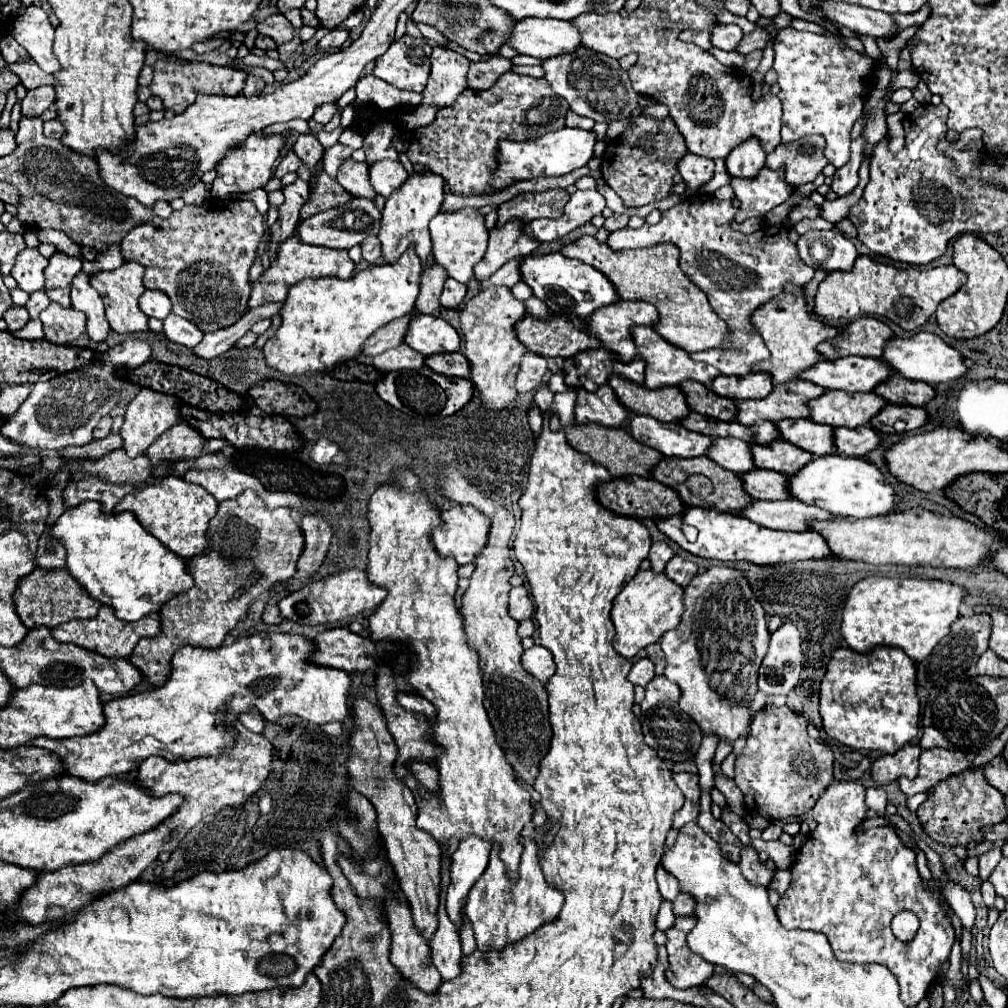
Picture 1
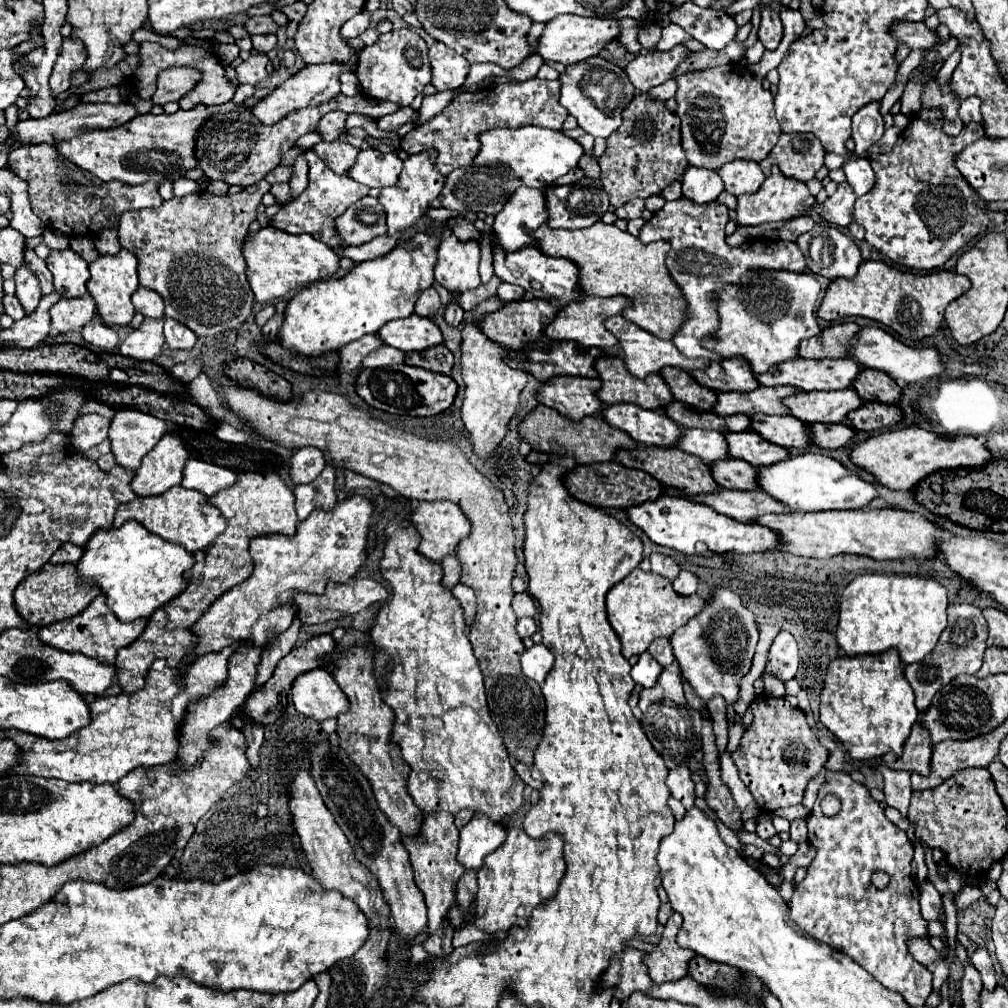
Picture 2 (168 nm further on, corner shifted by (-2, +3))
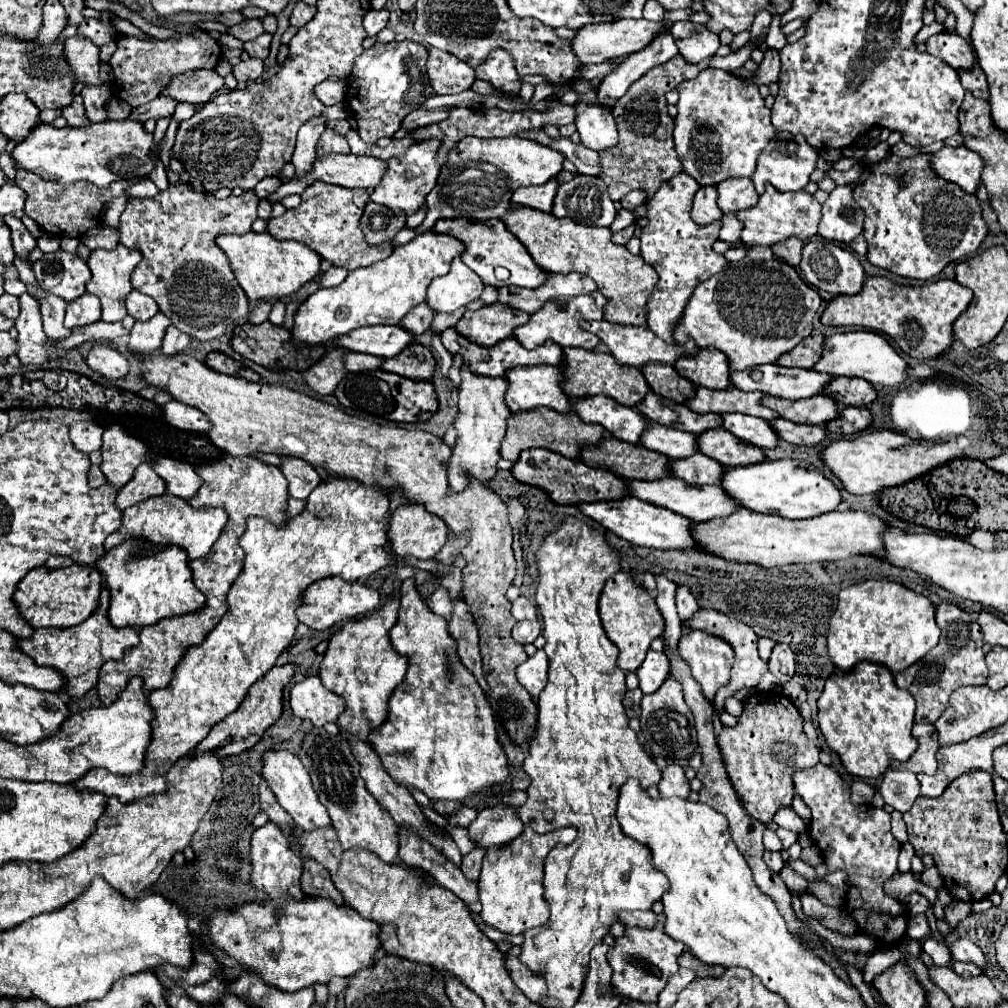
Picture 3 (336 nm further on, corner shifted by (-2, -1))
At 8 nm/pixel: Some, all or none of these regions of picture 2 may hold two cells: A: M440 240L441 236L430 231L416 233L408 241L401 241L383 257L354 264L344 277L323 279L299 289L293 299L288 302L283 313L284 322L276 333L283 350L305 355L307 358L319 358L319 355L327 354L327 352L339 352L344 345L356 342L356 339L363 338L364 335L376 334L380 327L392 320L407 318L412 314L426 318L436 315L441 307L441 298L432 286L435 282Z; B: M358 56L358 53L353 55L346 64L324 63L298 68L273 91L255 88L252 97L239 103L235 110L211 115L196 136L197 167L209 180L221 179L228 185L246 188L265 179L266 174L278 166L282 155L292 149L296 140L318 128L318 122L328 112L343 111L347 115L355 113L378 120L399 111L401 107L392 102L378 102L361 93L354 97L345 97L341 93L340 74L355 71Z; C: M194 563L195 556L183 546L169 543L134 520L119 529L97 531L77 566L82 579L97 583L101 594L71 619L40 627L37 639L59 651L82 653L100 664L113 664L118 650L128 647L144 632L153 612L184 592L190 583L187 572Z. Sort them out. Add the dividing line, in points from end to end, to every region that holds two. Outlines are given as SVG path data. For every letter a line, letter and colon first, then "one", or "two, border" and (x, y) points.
A: two, border (431, 286), (424, 290), (415, 300), (414, 313)
B: two, border (340, 91), (319, 105), (289, 110), (271, 124), (264, 124), (250, 110), (270, 92)
C: two, border (101, 594), (107, 607), (122, 621), (129, 622), (137, 618), (147, 620)

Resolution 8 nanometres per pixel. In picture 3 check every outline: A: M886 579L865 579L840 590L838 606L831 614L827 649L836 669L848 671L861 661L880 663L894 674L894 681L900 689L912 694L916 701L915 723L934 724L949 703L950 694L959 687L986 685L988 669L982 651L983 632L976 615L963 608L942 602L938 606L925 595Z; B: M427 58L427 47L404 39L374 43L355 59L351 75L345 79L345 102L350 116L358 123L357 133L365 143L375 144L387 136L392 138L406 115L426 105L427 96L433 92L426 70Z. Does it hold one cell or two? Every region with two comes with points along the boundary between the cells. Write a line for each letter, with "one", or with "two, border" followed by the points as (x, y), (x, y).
A: two, border (936, 607), (935, 622), (940, 632), (938, 641), (922, 658), (894, 674)
B: one

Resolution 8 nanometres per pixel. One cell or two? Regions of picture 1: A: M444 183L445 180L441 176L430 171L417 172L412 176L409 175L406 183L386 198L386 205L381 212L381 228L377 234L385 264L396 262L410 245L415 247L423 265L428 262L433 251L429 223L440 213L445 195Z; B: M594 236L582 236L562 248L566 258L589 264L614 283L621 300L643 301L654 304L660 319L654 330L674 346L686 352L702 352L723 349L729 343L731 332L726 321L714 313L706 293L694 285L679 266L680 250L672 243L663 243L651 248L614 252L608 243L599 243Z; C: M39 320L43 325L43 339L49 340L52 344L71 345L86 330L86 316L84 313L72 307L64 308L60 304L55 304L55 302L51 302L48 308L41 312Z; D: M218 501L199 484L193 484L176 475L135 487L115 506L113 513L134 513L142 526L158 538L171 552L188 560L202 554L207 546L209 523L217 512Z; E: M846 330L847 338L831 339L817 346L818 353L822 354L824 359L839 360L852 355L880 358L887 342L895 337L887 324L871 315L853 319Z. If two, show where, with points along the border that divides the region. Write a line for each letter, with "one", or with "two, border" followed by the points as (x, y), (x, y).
A: one
B: one
C: one
D: one
E: one

